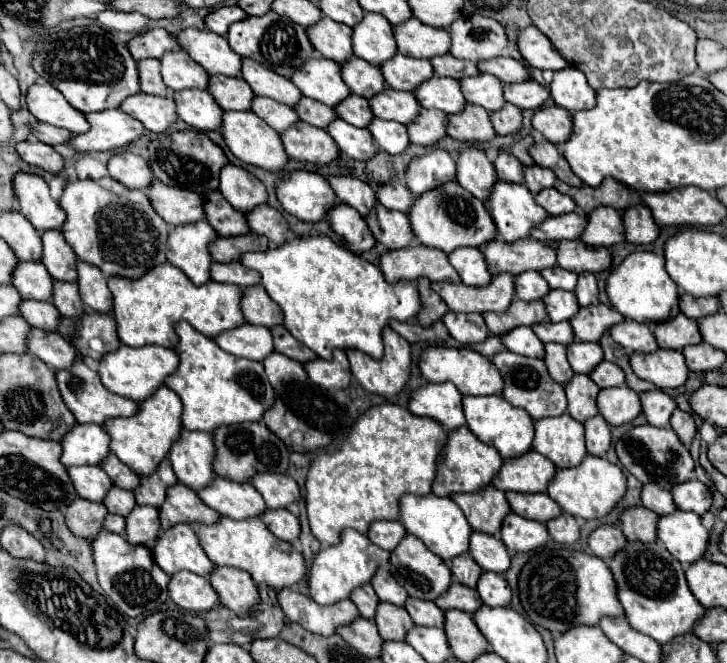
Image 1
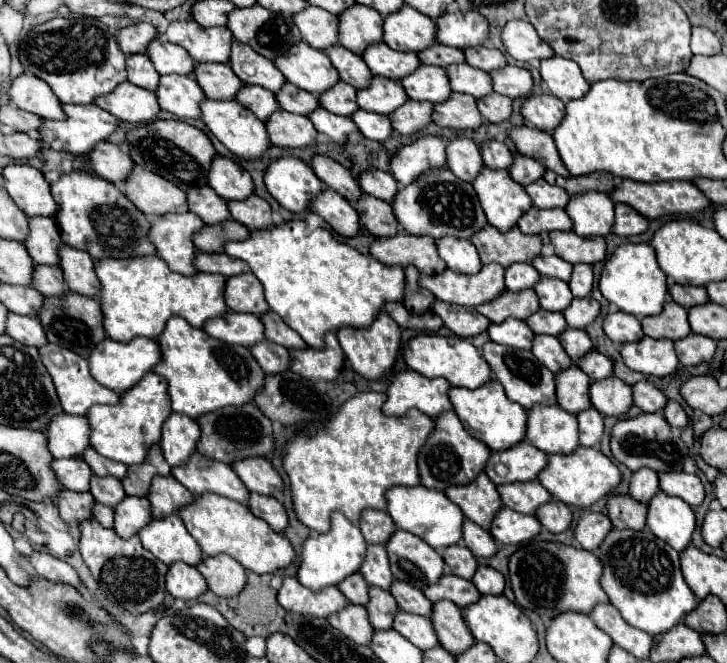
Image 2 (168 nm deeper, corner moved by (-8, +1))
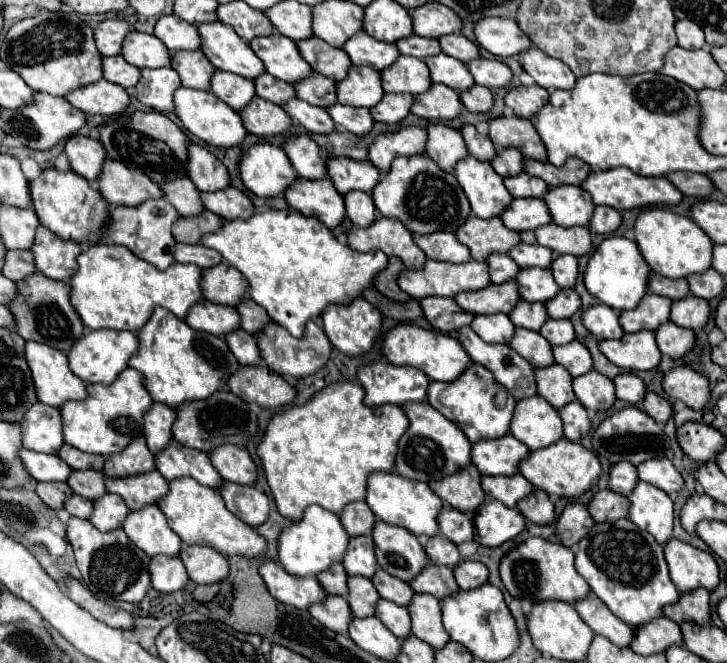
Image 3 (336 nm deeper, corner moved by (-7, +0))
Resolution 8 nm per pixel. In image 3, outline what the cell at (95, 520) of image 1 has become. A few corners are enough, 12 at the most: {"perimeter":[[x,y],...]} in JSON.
{"perimeter":[[37,482],[41,500],[61,510],[71,498],[71,488],[63,482]]}

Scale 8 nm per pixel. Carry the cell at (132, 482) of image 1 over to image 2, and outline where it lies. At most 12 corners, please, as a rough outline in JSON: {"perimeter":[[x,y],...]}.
{"perimeter":[[86,449],[82,459],[94,475],[120,479],[126,473],[124,463],[100,457]]}

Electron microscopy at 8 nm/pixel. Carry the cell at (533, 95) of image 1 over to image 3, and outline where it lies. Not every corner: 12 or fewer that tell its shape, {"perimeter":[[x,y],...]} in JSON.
{"perimeter":[[479,58],[467,64],[475,84],[509,88],[513,72],[501,60]]}

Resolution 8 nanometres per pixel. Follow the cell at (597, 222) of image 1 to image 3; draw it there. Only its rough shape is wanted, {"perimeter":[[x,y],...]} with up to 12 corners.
{"perimeter":[[557,186],[545,194],[553,222],[589,226],[595,204],[581,186]]}

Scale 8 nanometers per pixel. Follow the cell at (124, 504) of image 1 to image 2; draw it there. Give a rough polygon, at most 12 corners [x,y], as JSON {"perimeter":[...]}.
{"perimeter":[[114,477],[90,479],[90,493],[106,507],[116,505],[126,493]]}

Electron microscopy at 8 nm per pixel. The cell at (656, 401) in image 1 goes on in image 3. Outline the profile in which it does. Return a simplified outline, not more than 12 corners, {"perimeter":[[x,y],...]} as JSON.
{"perimeter":[[627,372],[613,382],[619,400],[643,402],[647,392],[639,376]]}

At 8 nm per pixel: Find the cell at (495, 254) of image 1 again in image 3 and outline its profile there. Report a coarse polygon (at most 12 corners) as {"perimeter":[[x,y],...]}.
{"perimeter":[[469,216],[455,234],[477,262],[507,254],[521,236],[501,218]]}

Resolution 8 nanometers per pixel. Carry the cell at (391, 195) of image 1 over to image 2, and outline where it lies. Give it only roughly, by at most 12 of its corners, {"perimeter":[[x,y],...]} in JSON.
{"perimeter":[[368,169],[358,175],[362,193],[392,201],[398,185],[390,173]]}

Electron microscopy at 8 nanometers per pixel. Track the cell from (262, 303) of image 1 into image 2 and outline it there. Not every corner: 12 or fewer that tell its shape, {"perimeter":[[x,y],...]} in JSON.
{"perimeter":[[252,273],[226,279],[224,301],[230,311],[262,315],[264,289]]}

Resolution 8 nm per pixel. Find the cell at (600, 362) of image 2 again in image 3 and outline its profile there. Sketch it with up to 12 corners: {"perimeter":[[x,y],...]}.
{"perimeter":[[579,340],[555,346],[555,362],[571,376],[593,370],[591,354]]}

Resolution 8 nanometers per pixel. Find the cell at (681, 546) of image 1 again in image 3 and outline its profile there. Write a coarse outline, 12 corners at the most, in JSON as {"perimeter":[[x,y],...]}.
{"perimeter":[[639,482],[629,520],[659,544],[673,538],[673,500]]}

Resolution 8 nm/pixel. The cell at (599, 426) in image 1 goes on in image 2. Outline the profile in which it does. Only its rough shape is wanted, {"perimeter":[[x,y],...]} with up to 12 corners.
{"perimeter":[[596,409],[576,415],[578,439],[584,447],[598,447],[604,417]]}

